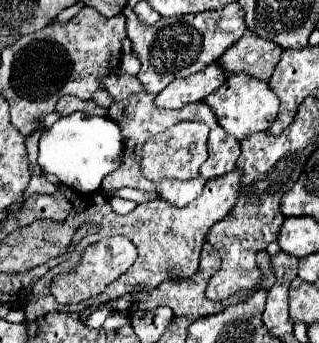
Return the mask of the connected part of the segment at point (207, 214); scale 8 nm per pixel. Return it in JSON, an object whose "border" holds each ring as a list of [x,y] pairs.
{"border":[[[234,168],[232,172],[220,176],[220,178],[212,178],[206,182],[204,192],[200,194],[200,198],[196,198],[192,204],[184,206],[184,208],[176,208],[164,200],[152,200],[152,202],[144,202],[138,204],[128,216],[118,216],[112,212],[106,196],[102,196],[100,192],[96,194],[88,194],[82,198],[82,206],[70,214],[66,220],[82,220],[84,224],[102,224],[100,232],[94,234],[94,242],[104,238],[104,236],[126,236],[134,242],[134,246],[138,248],[138,258],[136,262],[122,274],[122,278],[118,282],[112,282],[106,286],[106,290],[102,294],[96,294],[96,298],[90,298],[88,301],[74,304],[58,304],[52,294],[50,294],[50,276],[38,280],[28,296],[28,304],[26,304],[26,322],[32,322],[52,310],[62,310],[62,312],[80,312],[87,306],[102,306],[110,300],[120,298],[126,292],[134,292],[138,290],[152,290],[156,288],[160,282],[168,280],[168,278],[188,278],[196,272],[198,268],[198,258],[200,258],[200,250],[202,244],[206,242],[206,234],[210,230],[210,226],[214,226],[218,220],[224,220],[226,214],[232,210],[232,206],[238,202],[240,198],[240,168]]]}

